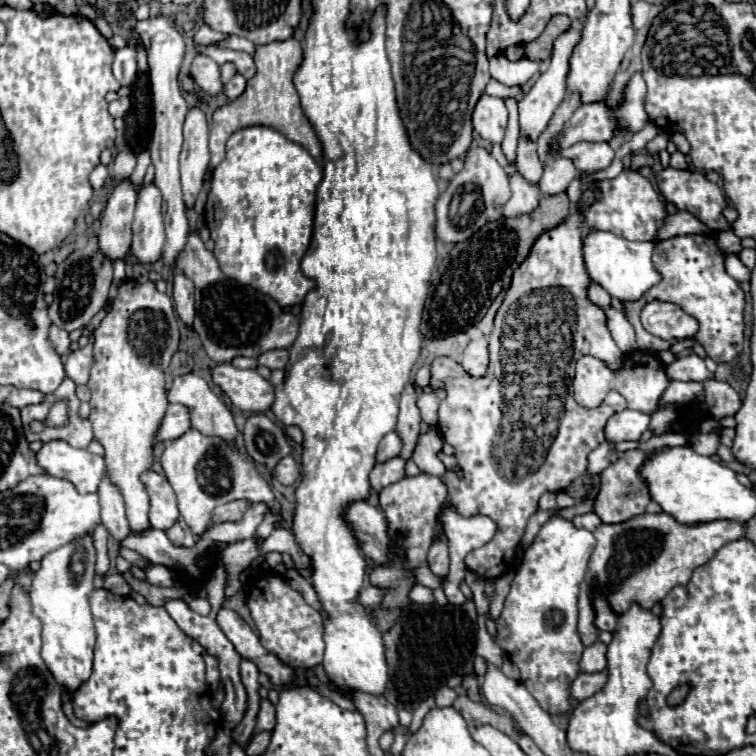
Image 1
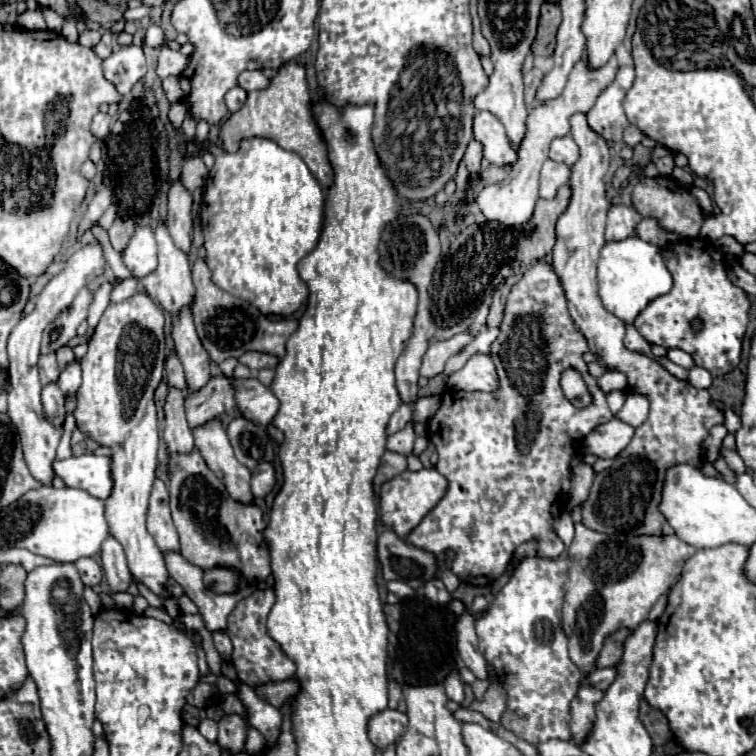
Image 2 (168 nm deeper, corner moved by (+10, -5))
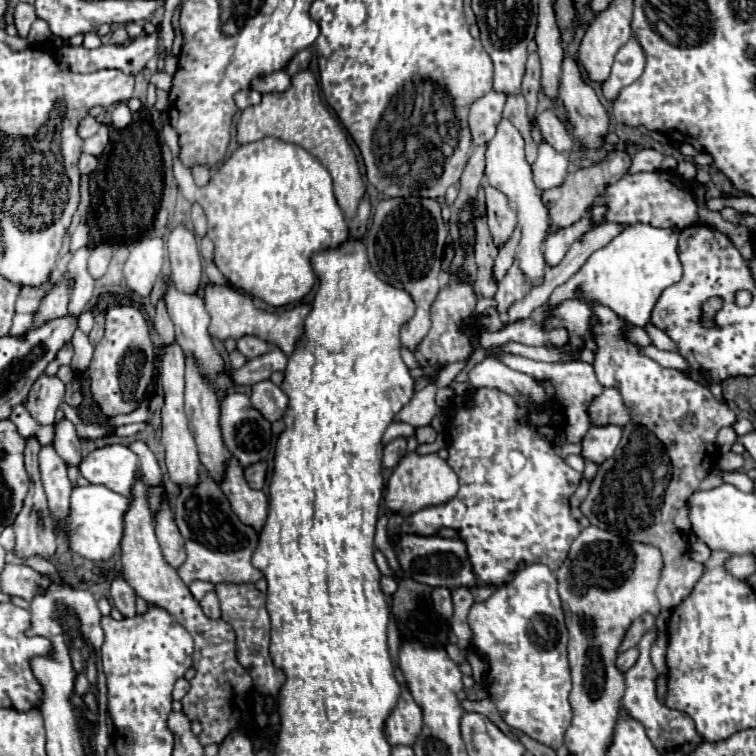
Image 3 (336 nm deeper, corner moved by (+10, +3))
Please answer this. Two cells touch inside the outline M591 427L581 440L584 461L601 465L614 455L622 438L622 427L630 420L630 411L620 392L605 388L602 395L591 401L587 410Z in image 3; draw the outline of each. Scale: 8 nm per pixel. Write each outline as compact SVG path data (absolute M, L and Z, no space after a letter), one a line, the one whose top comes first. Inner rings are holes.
M605 388L602 395L591 401L587 416L591 426L623 427L630 420L630 411L623 403L620 392L614 388Z
M591 426L581 440L581 452L584 461L601 465L614 455L622 438L622 427Z

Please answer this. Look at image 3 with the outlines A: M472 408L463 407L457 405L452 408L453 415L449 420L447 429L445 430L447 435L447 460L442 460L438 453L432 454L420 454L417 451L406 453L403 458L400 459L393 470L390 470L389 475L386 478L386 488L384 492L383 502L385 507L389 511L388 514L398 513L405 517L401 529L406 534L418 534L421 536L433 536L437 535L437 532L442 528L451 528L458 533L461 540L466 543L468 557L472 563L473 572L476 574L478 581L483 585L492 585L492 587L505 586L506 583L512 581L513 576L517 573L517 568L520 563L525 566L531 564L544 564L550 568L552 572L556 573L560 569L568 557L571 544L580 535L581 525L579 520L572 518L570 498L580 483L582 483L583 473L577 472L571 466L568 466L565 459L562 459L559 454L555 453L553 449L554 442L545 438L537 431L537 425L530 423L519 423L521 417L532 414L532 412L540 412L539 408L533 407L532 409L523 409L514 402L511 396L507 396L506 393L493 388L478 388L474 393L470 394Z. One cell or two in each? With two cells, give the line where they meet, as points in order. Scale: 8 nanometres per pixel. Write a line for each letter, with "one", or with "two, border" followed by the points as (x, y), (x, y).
A: two, border (447, 460), (447, 465), (457, 476), (456, 493), (443, 503), (423, 507), (405, 517)

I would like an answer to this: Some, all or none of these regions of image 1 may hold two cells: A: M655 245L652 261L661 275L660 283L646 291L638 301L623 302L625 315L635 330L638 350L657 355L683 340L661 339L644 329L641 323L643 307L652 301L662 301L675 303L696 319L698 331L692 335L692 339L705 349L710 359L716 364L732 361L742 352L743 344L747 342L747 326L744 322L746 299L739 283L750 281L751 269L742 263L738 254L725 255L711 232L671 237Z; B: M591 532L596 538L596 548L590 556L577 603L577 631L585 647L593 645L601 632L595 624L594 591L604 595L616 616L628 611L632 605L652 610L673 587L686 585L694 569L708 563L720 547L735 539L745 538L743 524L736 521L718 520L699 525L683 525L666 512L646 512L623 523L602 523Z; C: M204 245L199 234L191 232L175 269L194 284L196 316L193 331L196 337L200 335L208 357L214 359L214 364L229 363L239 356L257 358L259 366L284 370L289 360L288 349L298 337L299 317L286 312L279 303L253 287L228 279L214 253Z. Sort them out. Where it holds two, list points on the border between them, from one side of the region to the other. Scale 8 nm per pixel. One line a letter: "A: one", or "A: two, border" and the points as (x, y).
A: two, border (726, 255), (724, 257), (725, 270), (739, 282)
B: one
C: two, border (287, 350), (285, 348), (271, 348), (265, 350), (257, 358)

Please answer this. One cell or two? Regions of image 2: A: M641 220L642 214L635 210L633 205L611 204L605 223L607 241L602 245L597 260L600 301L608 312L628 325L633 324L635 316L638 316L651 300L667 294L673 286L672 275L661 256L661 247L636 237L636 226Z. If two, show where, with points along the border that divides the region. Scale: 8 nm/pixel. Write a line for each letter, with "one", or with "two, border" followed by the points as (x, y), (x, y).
A: two, border (635, 236), (621, 239), (607, 241)

